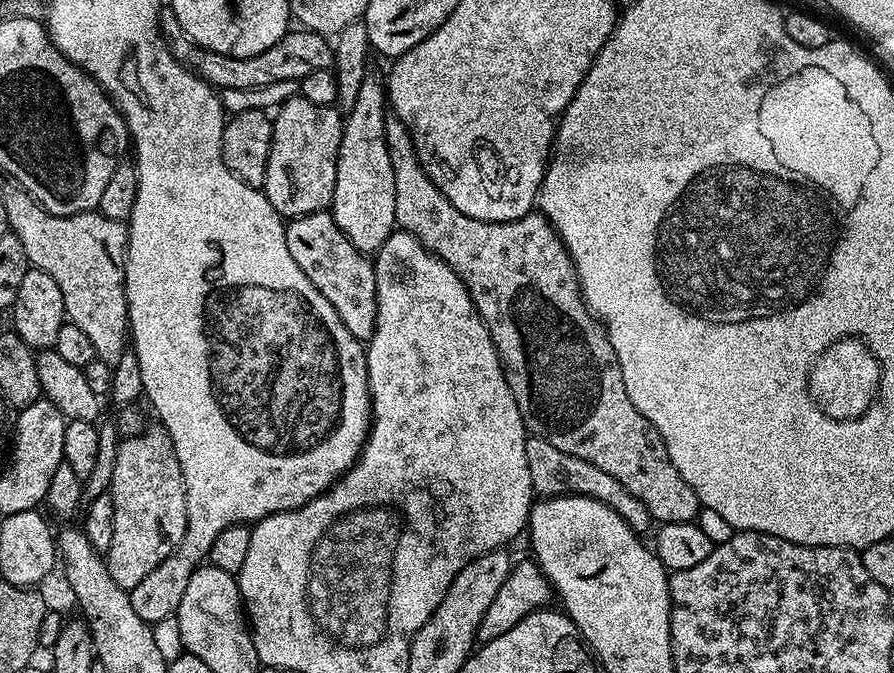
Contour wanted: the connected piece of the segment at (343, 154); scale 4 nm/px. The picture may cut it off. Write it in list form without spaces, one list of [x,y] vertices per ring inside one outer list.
[[[370,74],[358,89],[358,98],[354,98],[354,106],[346,110],[343,117],[344,129],[342,142],[338,146],[338,162],[336,163],[336,181],[330,211],[339,229],[342,230],[350,242],[360,252],[375,254],[379,252],[382,242],[390,238],[390,234],[397,227],[394,214],[394,166],[390,166],[390,150],[386,146],[386,88],[383,83],[375,80],[375,75]]]

